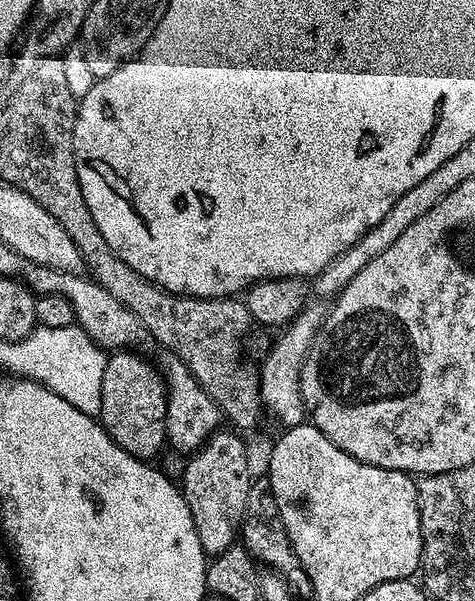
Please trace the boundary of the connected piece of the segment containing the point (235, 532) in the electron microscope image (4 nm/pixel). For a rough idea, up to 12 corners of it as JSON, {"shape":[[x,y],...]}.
{"shape":[[220,429],[184,464],[181,490],[208,557],[236,546],[253,480]]}

